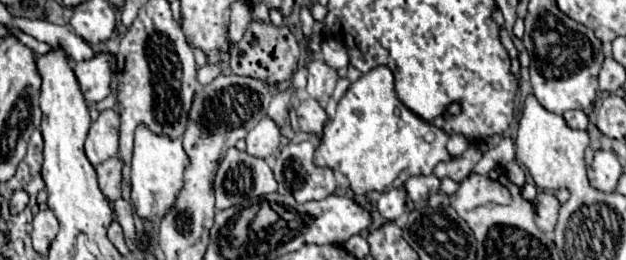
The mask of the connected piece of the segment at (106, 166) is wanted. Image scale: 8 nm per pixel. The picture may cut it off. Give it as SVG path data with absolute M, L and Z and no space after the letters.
M110 157L102 165L96 167L98 173L98 185L108 201L116 201L120 197L120 181L122 181L122 161L118 157Z

